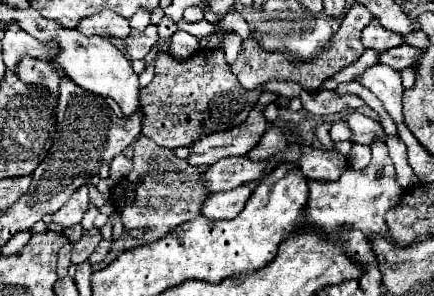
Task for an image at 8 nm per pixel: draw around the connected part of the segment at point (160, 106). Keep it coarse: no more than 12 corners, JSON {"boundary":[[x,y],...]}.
{"boundary":[[223,49],[155,59],[143,135],[171,151],[243,123],[263,91],[239,85]]}

